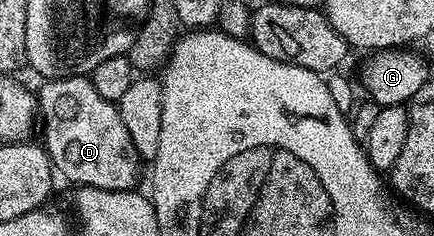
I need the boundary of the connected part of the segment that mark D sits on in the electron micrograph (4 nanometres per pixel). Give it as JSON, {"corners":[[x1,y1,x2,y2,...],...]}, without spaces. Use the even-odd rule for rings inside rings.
{"corners":[[87,76,83,77,54,77,43,82,44,86,38,89,38,113,42,118,42,129,44,125,44,138,42,138,42,144,48,151,49,157,52,159,55,172,60,173,68,181,74,181,74,185,83,187,89,185,95,189,130,189,135,190,137,188,136,180,140,177,140,164,142,164,142,158,140,152,136,150,136,147,130,139,130,131,126,131,126,123,122,123,122,115,119,108,113,102,102,99,102,95,98,95,98,91,94,91,94,83]]}

